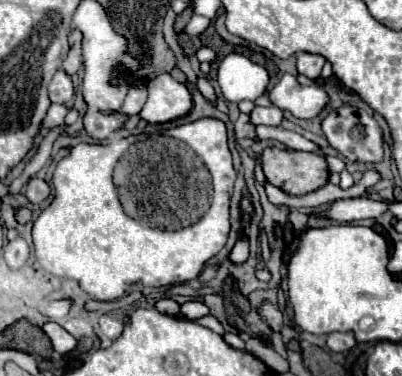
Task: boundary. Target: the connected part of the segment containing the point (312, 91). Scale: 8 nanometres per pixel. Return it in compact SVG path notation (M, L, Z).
M284 74L282 80L272 88L270 100L274 106L292 112L302 120L316 118L330 102L322 86L300 86L292 74Z

